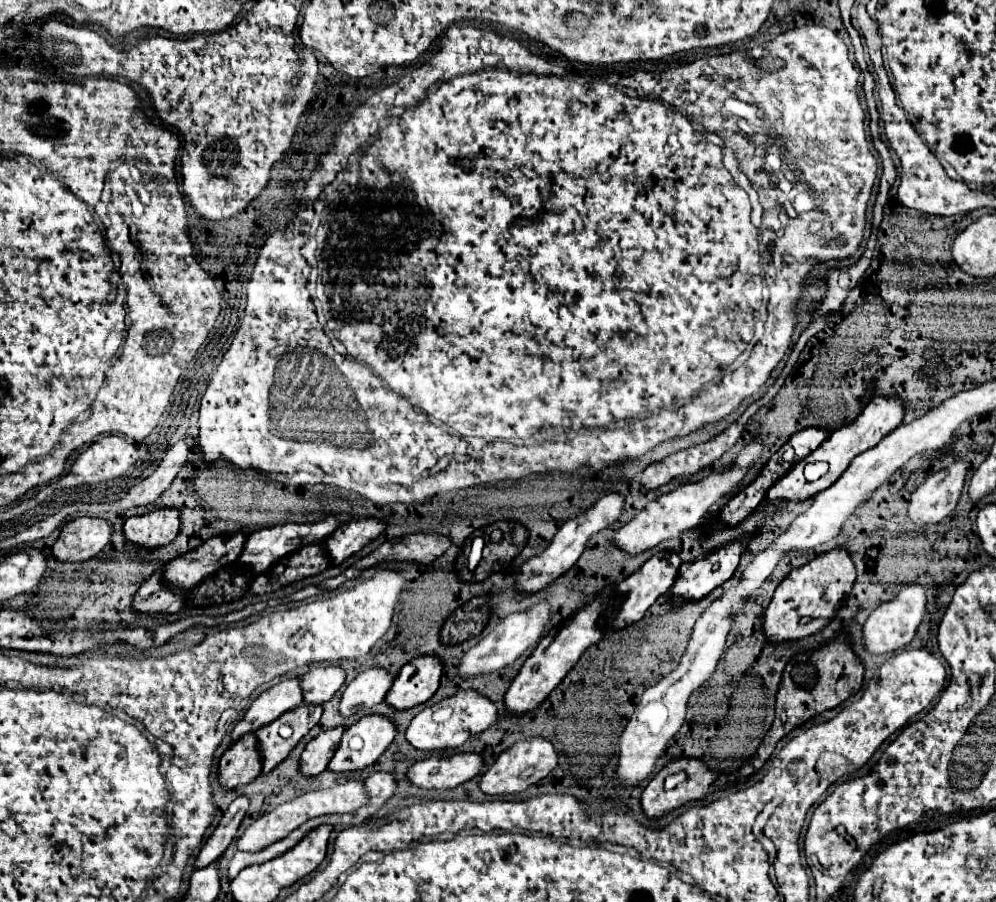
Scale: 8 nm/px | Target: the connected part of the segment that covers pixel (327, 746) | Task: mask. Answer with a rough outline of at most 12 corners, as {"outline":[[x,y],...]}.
{"outline":[[345,729],[321,731],[301,753],[303,775],[327,769]]}

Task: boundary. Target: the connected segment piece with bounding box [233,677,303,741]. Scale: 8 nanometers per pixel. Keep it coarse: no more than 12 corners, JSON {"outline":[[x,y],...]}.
{"outline":[[301,679],[263,691],[235,725],[233,741],[303,703]]}

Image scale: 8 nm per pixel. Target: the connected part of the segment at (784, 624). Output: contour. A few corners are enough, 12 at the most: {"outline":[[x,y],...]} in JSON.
{"outline":[[847,547],[817,555],[777,587],[771,643],[817,633],[851,593]]}

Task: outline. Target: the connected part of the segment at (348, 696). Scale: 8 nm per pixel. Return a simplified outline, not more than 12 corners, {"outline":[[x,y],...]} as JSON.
{"outline":[[385,667],[361,671],[343,691],[339,711],[353,715],[381,703],[393,685]]}

